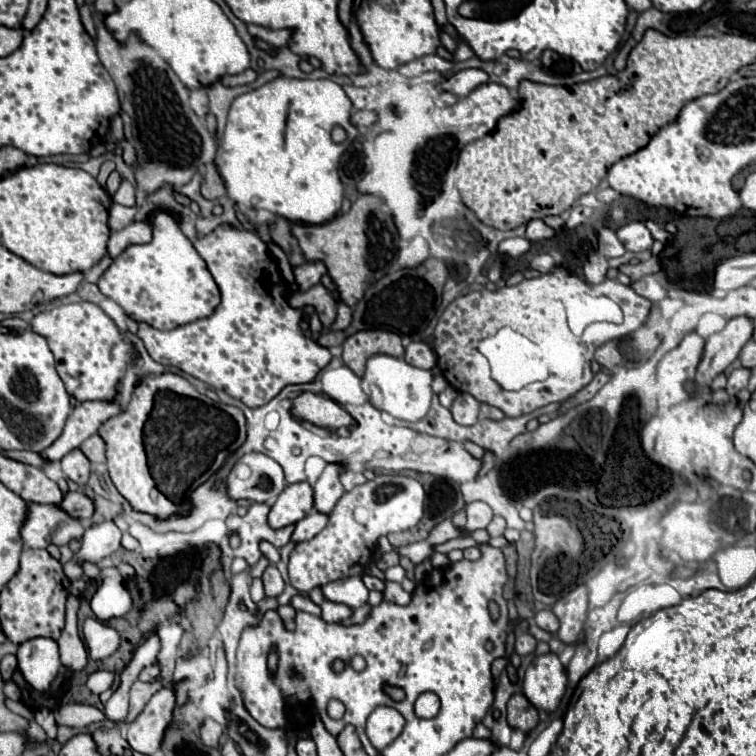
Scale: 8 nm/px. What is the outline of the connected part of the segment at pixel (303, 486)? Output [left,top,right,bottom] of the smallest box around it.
[267,483,313,529]

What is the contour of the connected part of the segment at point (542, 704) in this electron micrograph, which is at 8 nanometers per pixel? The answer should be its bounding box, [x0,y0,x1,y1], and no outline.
[523,653,567,713]

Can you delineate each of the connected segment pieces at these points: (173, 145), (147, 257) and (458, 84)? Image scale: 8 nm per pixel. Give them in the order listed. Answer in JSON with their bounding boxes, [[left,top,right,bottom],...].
[[97,25,217,201],[97,211,221,329],[437,69,489,97]]

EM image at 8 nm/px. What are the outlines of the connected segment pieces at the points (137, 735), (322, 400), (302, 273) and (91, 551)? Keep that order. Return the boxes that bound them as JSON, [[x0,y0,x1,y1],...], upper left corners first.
[[127,685,175,755],[291,391,357,431],[293,261,327,291],[73,521,121,565]]

